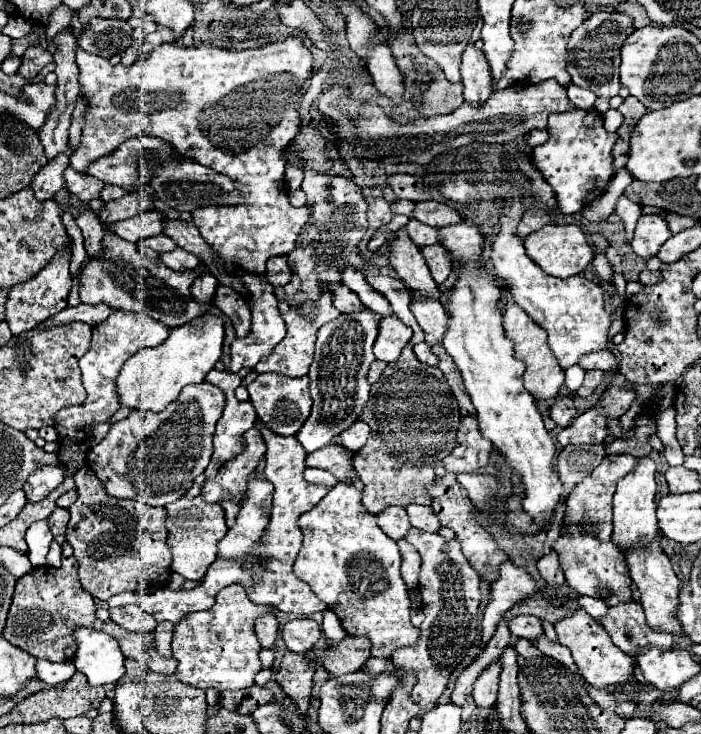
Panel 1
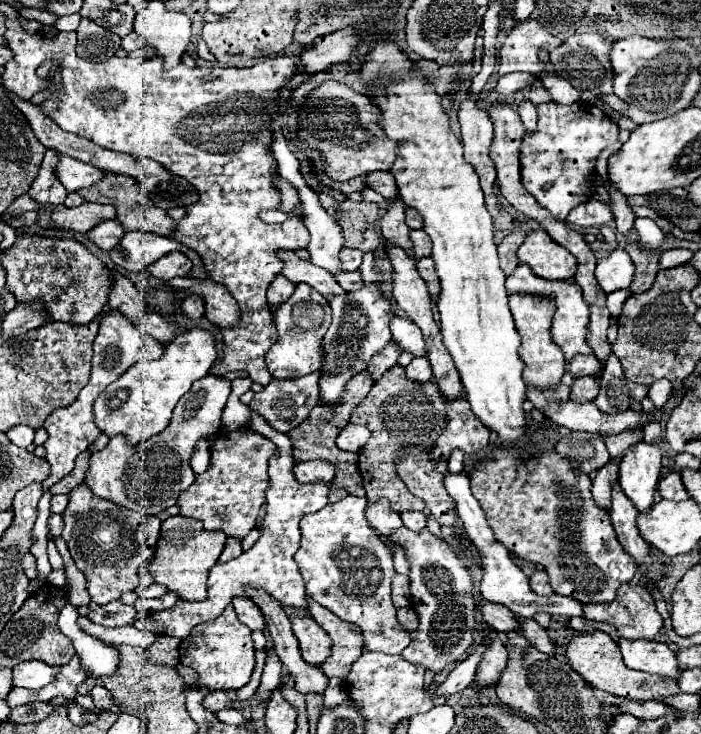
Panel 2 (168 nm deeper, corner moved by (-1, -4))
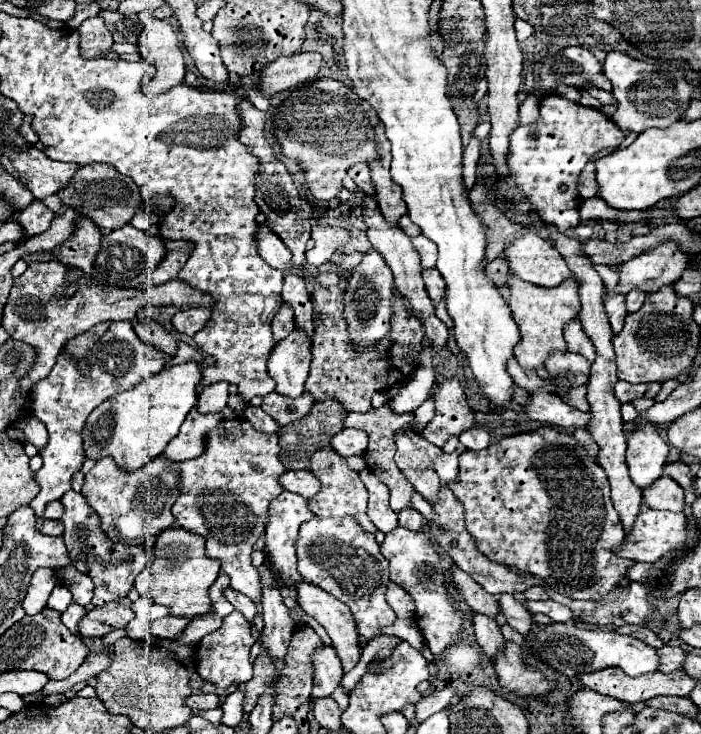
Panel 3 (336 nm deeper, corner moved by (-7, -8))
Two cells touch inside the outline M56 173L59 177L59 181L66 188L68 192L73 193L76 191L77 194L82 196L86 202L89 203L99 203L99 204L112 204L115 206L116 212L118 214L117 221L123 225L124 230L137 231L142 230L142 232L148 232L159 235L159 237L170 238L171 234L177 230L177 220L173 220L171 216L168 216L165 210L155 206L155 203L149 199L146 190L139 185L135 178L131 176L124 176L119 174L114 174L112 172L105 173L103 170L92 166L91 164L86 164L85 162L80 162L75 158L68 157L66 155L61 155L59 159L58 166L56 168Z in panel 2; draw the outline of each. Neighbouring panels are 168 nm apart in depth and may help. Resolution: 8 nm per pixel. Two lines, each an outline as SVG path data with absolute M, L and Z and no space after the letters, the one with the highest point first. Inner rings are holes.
M61 155L56 173L61 184L71 193L93 186L106 176L106 173L96 166L80 162L80 160L66 155Z
M108 172L103 180L97 182L97 184L82 188L76 193L82 196L86 202L112 204L112 206L115 206L118 214L116 219L123 225L124 230L142 230L142 232L153 233L159 235L159 237L166 238L170 238L169 236L177 230L178 221L168 216L167 212L162 210L162 208L155 206L155 203L149 199L146 190L131 176Z

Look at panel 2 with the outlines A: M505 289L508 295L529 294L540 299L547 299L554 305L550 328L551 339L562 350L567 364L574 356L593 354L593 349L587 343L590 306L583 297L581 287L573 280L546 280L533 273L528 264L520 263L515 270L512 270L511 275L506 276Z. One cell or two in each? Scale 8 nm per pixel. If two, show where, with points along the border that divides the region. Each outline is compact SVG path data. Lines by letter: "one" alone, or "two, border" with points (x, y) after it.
A: one

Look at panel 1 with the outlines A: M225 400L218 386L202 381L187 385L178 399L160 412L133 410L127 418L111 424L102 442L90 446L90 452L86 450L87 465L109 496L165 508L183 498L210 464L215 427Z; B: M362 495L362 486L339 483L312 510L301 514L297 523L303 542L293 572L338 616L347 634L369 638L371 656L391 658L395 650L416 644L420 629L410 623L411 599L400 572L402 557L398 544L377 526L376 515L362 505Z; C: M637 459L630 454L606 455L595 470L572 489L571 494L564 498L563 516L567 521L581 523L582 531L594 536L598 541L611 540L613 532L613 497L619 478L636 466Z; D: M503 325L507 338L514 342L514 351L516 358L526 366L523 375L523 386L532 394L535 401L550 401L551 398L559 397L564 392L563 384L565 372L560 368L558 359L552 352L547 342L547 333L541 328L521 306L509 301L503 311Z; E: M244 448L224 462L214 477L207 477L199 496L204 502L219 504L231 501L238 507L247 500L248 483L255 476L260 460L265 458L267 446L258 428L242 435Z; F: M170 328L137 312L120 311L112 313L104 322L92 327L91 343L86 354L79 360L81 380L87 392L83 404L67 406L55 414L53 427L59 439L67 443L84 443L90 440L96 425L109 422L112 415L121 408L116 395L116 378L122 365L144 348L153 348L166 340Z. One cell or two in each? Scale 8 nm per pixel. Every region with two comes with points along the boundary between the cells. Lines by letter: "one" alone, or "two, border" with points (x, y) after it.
A: one
B: one
C: one
D: one
E: one
F: one

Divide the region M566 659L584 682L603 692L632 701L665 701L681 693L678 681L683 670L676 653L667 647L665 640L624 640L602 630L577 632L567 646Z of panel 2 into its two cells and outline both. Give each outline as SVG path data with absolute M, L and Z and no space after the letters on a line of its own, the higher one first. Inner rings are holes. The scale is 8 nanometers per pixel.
M602 630L577 632L577 636L573 636L565 648L567 648L566 659L568 659L569 665L579 673L584 682L588 682L590 686L603 692L619 696L621 699L665 701L667 698L681 693L678 681L627 668L615 636Z
M616 639L616 641L627 668L672 681L679 681L682 677L683 670L679 667L676 653L667 647L665 640Z

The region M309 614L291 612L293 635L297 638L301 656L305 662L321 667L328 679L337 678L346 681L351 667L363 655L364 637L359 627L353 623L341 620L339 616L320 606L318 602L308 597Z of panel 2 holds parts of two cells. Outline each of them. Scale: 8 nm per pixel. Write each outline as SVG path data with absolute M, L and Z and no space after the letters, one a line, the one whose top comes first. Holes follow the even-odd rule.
M308 597L309 615L327 632L332 640L330 654L320 664L328 679L337 678L346 681L351 667L363 655L364 637L359 627L341 620L339 616L320 606Z
M291 612L290 620L303 660L320 667L330 654L331 638L309 614Z

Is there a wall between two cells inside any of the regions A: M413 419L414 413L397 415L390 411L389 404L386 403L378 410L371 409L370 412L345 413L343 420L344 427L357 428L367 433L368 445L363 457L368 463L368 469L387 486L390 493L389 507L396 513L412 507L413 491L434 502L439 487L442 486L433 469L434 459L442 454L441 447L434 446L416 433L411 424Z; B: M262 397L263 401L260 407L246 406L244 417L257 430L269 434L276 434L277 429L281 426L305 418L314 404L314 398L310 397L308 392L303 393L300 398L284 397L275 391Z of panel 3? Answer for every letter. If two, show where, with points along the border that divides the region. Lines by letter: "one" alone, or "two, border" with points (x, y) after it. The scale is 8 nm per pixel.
A: two, border (410, 423), (407, 422), (393, 435), (393, 459), (396, 467), (414, 490)
B: two, border (260, 406), (270, 416), (280, 426)

